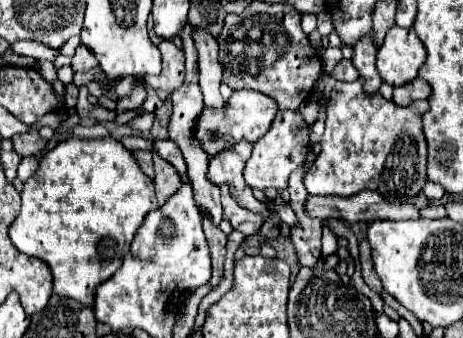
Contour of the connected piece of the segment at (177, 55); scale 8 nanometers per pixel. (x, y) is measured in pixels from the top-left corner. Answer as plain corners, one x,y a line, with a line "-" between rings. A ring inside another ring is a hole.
161,41
159,51
163,55
163,71
159,75
145,75
145,83
151,89
165,89
167,93
171,93
183,81
185,53
173,41

